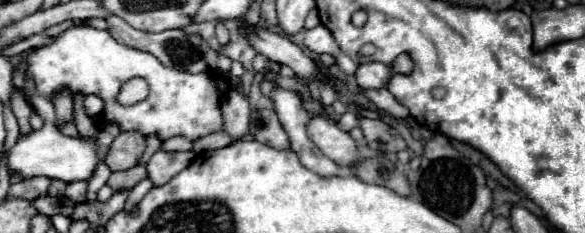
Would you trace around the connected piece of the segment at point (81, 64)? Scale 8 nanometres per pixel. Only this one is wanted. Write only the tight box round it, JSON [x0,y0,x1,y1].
[29,26,223,140]

